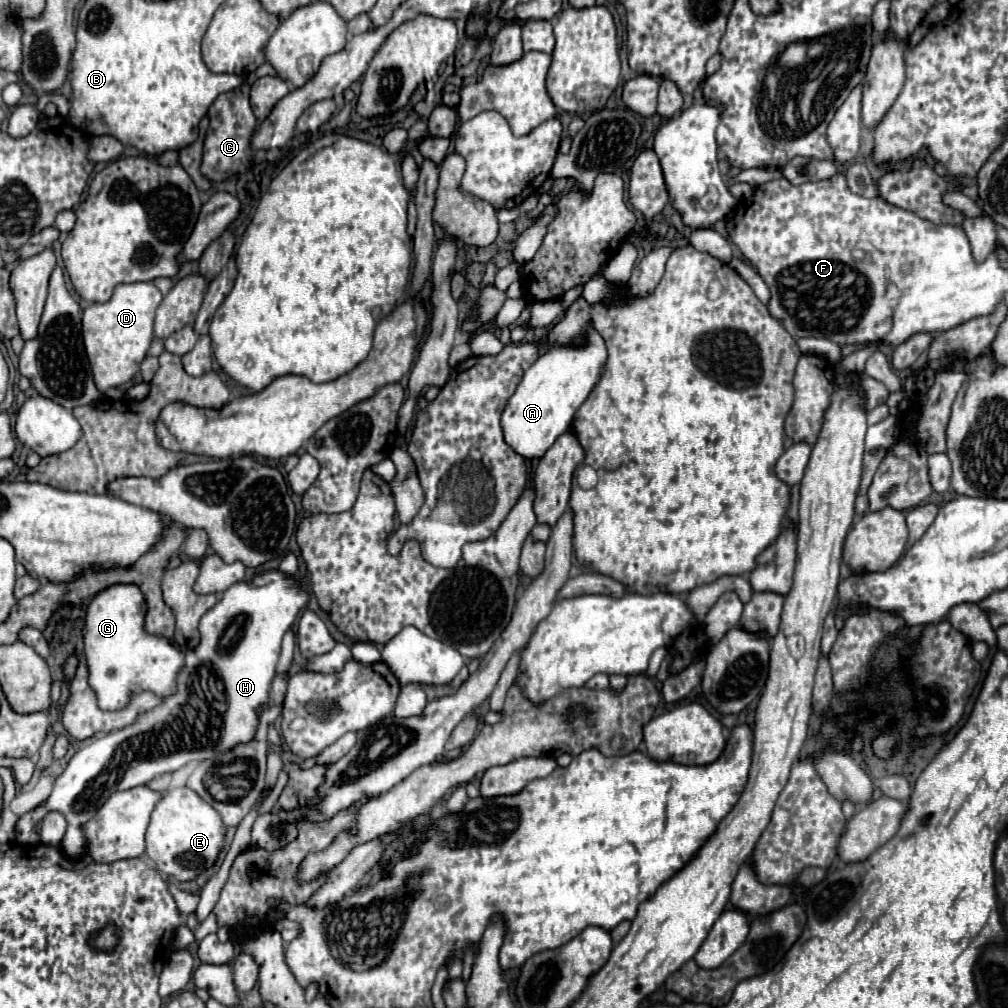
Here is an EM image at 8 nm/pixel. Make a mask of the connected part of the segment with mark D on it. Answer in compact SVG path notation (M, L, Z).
M148 281L118 285L110 301L92 303L90 307L86 307L82 317L82 339L92 367L94 383L102 393L110 387L126 385L140 371L140 363L154 339L152 323L160 301L162 293L154 283Z

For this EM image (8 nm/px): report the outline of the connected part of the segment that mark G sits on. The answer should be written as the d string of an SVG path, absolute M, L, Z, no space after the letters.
M116 585L116 587L108 587L108 591L102 591L100 595L96 595L96 597L90 601L88 609L86 609L84 657L86 657L86 663L88 663L88 683L90 683L90 687L94 689L96 697L98 697L98 707L104 709L104 711L118 711L118 709L124 709L124 707L128 705L130 697L132 697L134 693L138 693L138 691L152 691L154 695L158 695L158 697L162 697L162 699L168 697L168 695L172 695L172 693L176 691L176 677L178 677L178 673L180 673L180 669L182 669L182 665L184 665L184 651L180 651L178 645L172 645L172 641L166 639L166 637L156 637L156 639L152 639L152 635L144 629L144 615L146 615L144 595L142 595L142 591L140 591L136 585Z

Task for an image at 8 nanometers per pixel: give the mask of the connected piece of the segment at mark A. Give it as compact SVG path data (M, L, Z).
M588 327L584 345L556 345L540 355L538 361L524 373L518 389L504 409L502 427L508 445L516 447L516 451L520 451L526 459L542 457L548 447L552 447L552 443L570 429L574 413L600 381L606 359L608 353L604 339L592 327Z

